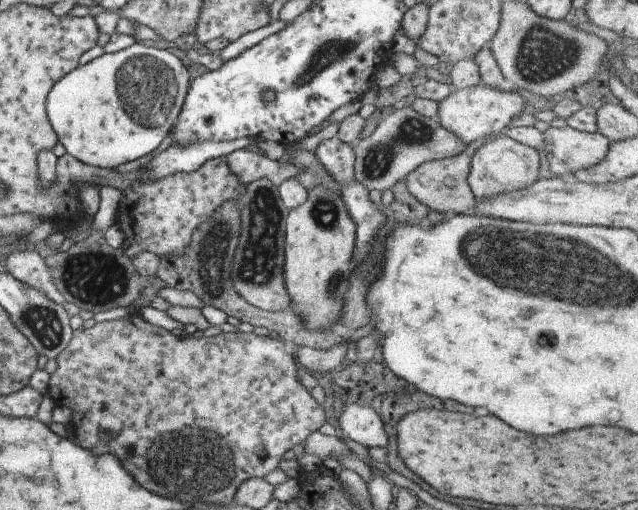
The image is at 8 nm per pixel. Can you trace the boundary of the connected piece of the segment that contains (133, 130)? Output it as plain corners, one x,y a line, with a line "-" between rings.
140,42
101,56
73,68
58,79
46,95
44,110
56,139
67,154
82,164
111,170
121,163
135,161
151,153
163,137
170,133
171,125
180,112
189,87
189,73
171,50
156,49

